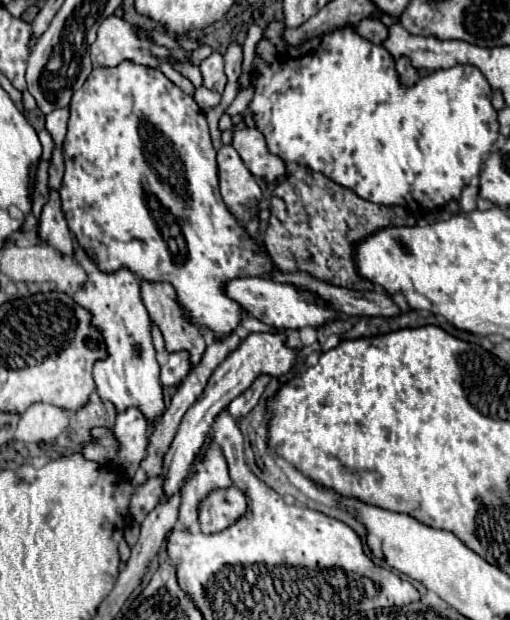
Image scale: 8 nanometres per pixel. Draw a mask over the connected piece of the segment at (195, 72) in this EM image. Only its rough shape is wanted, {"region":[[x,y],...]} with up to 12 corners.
{"region":[[193,65],[175,67],[183,75],[187,75],[195,87],[203,85],[199,67]]}

